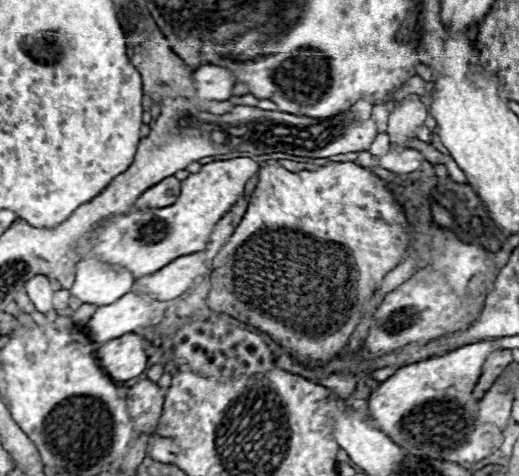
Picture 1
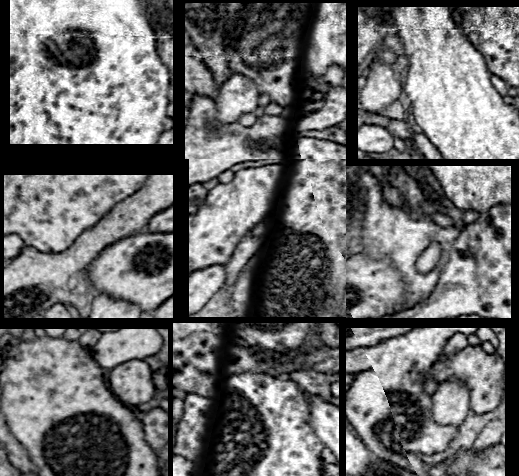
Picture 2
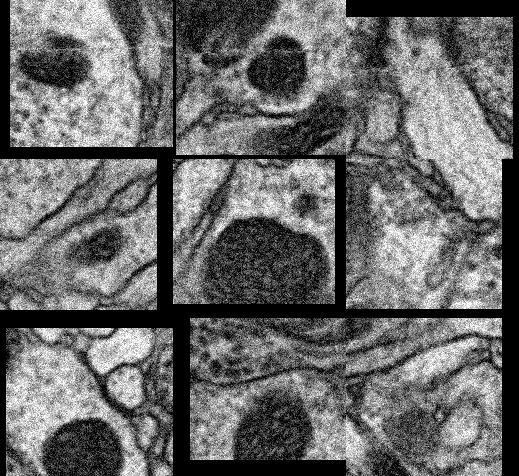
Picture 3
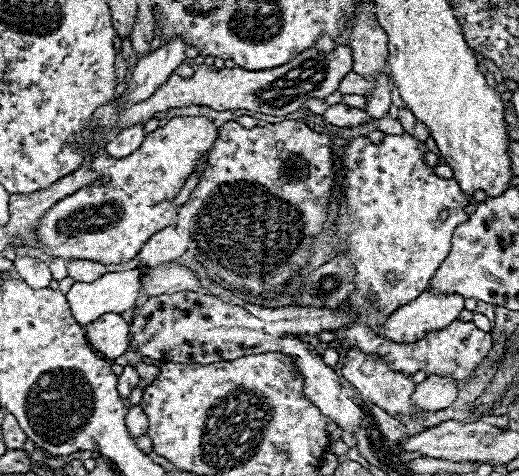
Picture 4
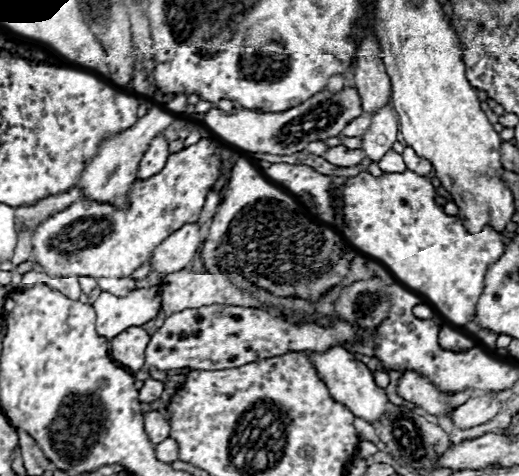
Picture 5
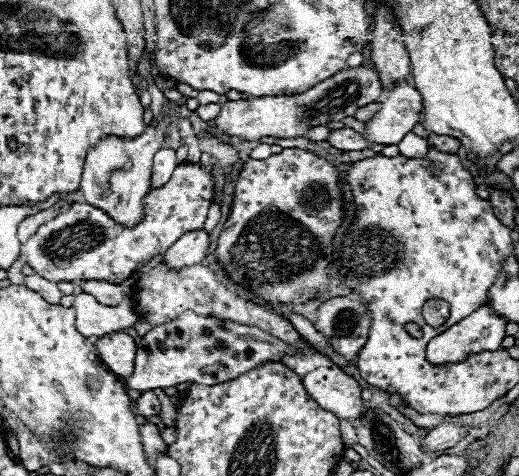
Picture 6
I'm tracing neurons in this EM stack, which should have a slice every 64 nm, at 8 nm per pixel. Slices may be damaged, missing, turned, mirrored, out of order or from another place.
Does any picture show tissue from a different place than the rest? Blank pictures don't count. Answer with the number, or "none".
none

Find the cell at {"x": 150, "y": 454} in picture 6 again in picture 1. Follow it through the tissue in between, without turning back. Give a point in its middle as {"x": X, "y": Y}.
{"x": 164, "y": 450}

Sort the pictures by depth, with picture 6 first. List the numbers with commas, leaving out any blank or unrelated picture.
6, 5, 4, 3, 2, 1

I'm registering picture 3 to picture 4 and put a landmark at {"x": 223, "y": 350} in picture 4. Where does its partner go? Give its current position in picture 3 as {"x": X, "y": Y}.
{"x": 253, "y": 368}

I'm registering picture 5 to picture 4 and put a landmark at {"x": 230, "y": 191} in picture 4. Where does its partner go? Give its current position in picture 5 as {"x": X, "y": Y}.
{"x": 251, "y": 212}

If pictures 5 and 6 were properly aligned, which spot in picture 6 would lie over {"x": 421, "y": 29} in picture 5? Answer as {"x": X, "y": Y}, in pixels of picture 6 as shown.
{"x": 444, "y": 14}

